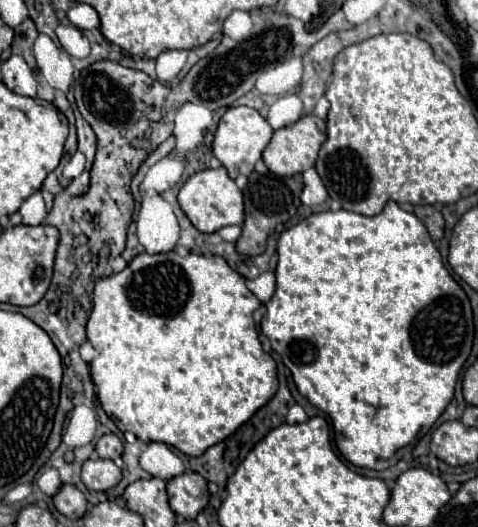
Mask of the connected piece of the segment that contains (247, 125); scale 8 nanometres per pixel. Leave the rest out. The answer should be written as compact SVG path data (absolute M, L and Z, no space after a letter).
M235 106L235 108L229 108L223 114L223 118L219 120L215 140L213 140L213 154L221 160L221 164L227 168L227 172L233 180L239 174L249 176L253 172L257 160L261 160L265 146L271 142L271 136L273 136L271 124L255 108Z

